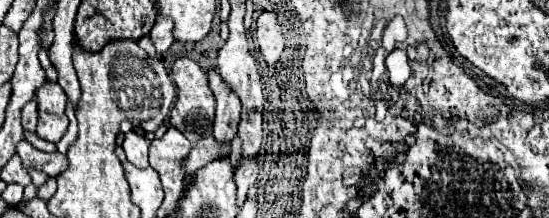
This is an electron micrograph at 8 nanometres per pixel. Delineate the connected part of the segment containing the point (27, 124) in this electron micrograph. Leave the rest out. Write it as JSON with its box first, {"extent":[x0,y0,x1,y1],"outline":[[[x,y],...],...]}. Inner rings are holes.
{"extent":[21,99,37,131],"outline":[[[31,99],[23,109],[21,109],[21,123],[25,131],[35,131],[37,125],[37,103]]]}

